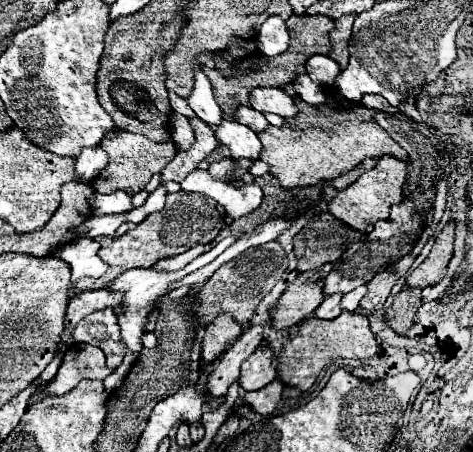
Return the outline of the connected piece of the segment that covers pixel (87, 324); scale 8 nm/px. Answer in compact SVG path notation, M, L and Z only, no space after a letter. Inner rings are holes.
M110 307L86 315L76 325L72 337L80 343L90 343L90 345L100 347L106 355L106 365L110 367L110 371L120 367L124 359L124 347L120 341L120 329L118 329L116 315Z

